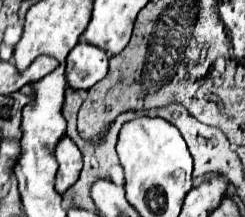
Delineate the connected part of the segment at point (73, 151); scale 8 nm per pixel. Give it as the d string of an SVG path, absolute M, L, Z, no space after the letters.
M64 136L60 144L56 144L56 160L58 160L58 174L56 174L56 192L64 194L80 176L82 170L82 154L76 144Z

